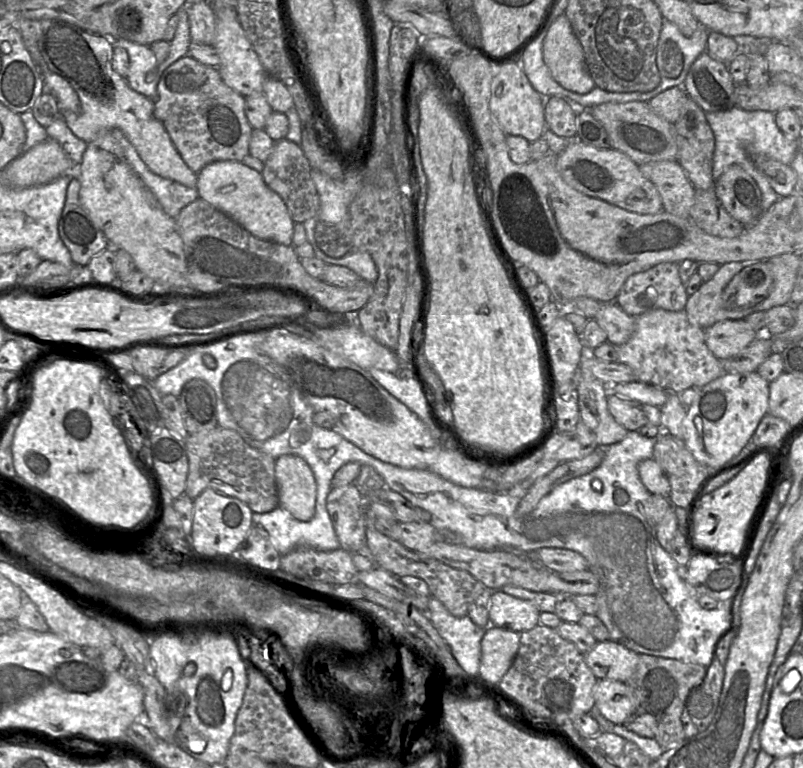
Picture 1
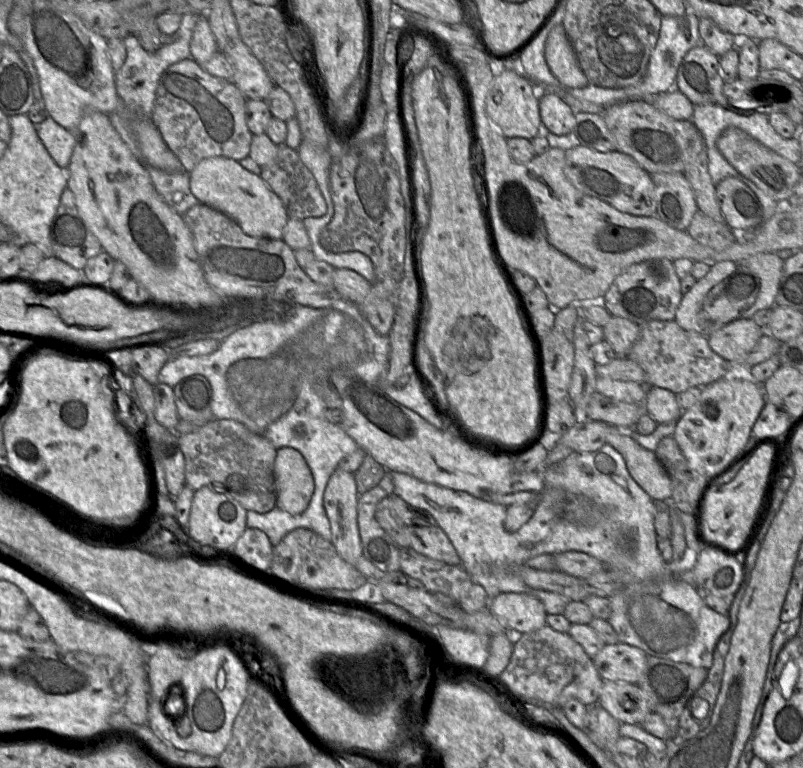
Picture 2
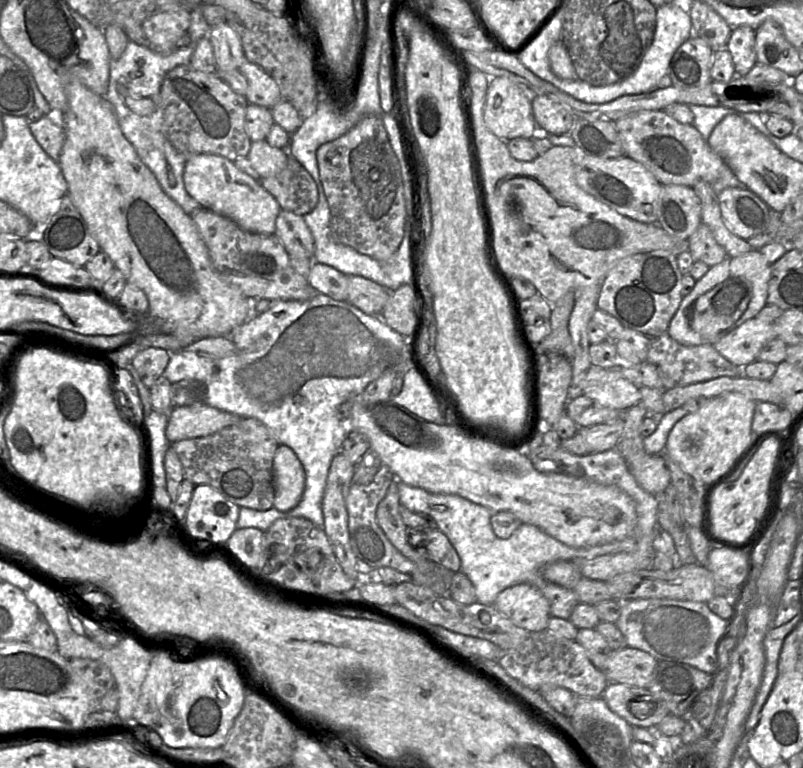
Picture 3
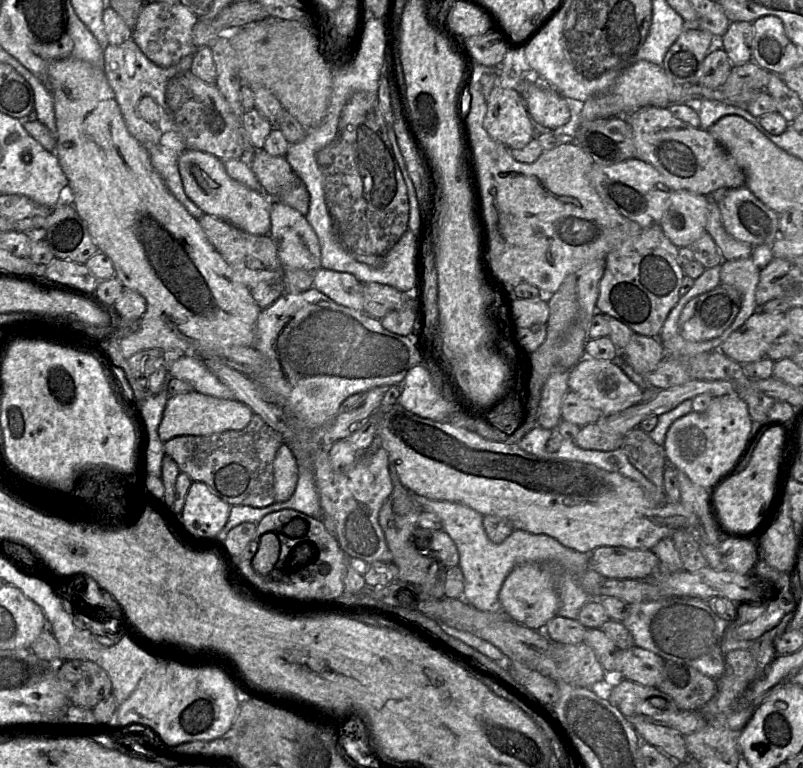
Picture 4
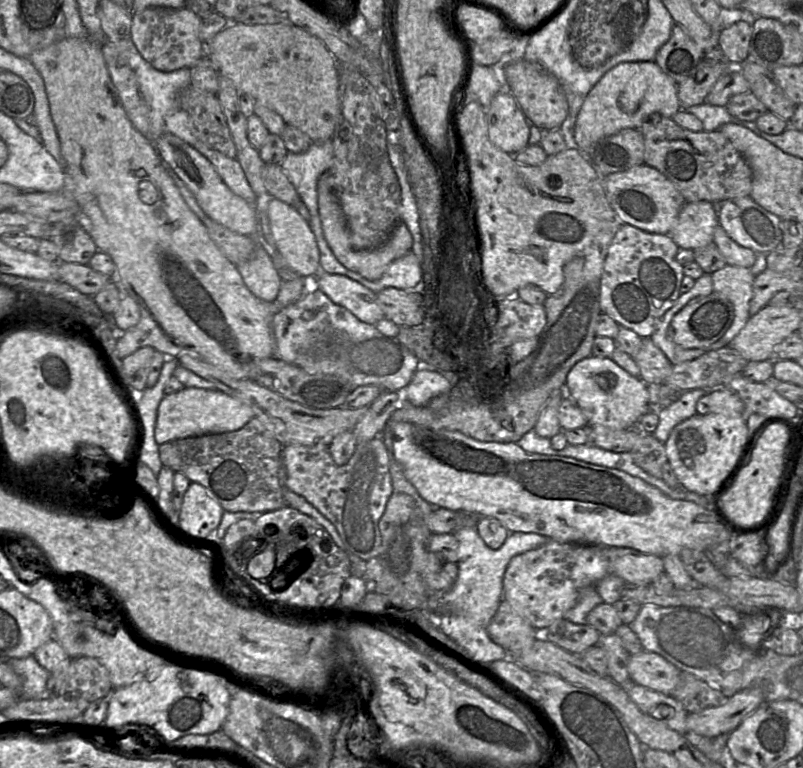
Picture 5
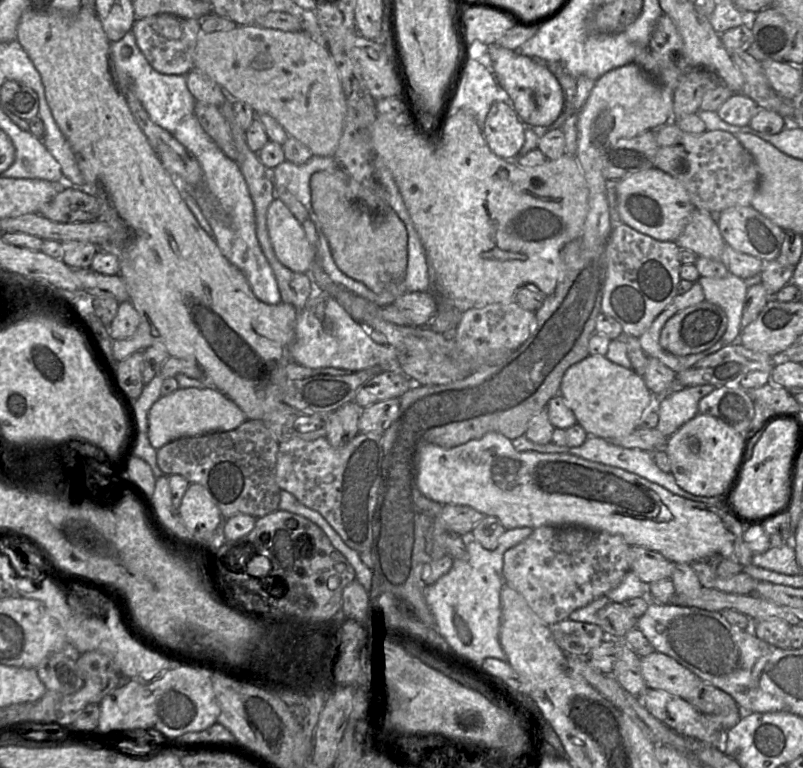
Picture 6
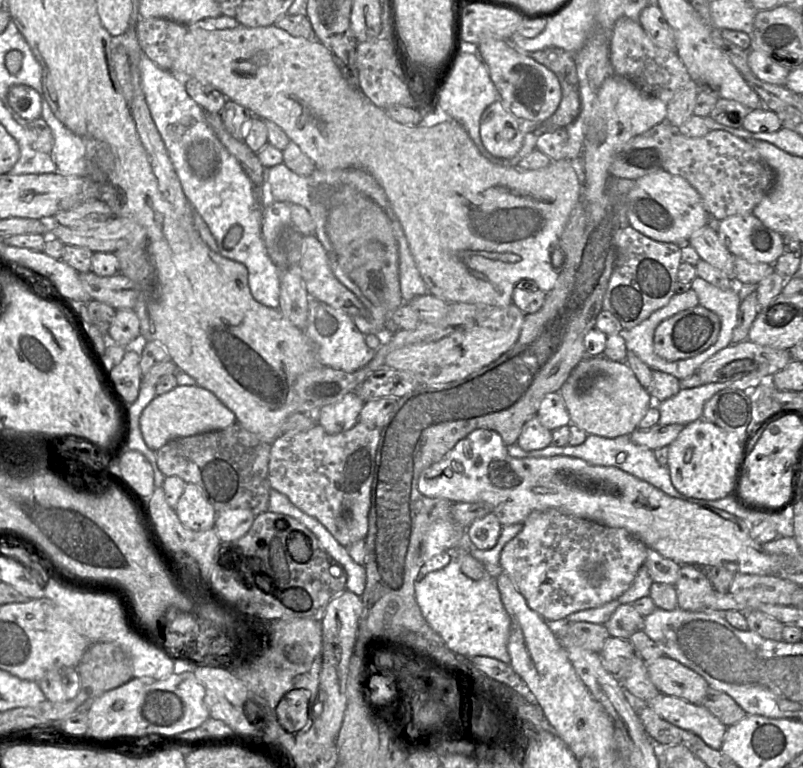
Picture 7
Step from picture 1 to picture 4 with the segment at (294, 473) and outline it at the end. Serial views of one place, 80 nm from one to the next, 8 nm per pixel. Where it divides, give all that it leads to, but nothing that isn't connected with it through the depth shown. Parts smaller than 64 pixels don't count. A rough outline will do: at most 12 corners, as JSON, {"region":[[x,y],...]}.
{"region":[[282,443],[273,462],[275,501],[287,501],[299,478],[297,460]]}

